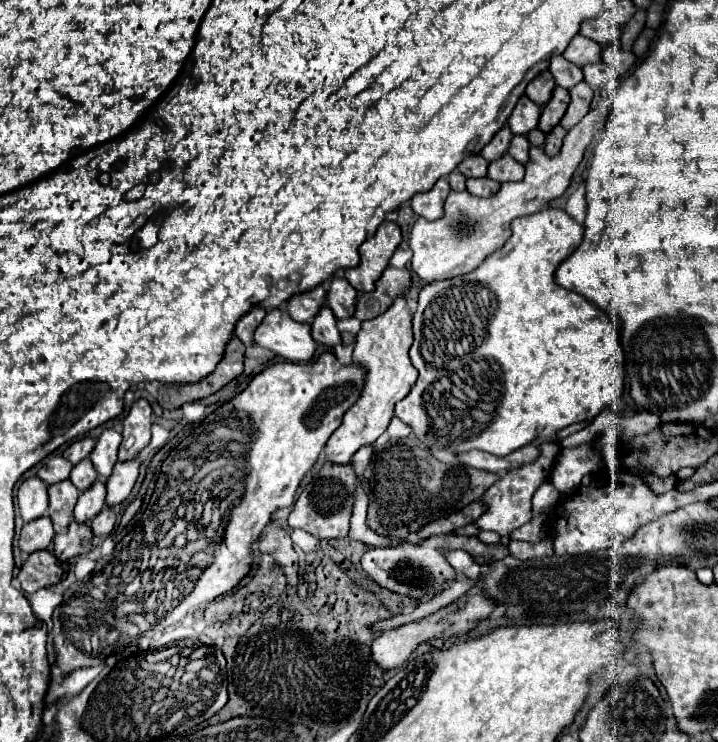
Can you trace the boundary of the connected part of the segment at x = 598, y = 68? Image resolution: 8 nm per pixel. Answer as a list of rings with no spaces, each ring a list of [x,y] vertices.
[[[596,62],[596,64],[588,64],[582,68],[584,72],[584,80],[592,86],[592,88],[598,88],[604,84],[604,78],[606,78],[606,64],[604,62]]]

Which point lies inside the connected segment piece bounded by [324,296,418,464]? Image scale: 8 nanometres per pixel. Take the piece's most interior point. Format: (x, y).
(382, 346)

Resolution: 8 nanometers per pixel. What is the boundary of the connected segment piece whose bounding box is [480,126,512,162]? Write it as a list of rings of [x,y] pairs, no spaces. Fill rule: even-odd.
[[[504,126],[500,132],[496,132],[496,136],[482,148],[482,156],[492,162],[492,160],[498,160],[510,146],[510,138],[512,138],[512,130],[508,126]]]

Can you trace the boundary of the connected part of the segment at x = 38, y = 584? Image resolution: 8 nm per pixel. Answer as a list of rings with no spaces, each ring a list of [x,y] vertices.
[[[40,550],[28,556],[28,560],[22,564],[18,580],[20,580],[20,588],[26,594],[32,594],[40,588],[58,584],[62,580],[62,564],[56,558],[56,554],[52,550]]]

